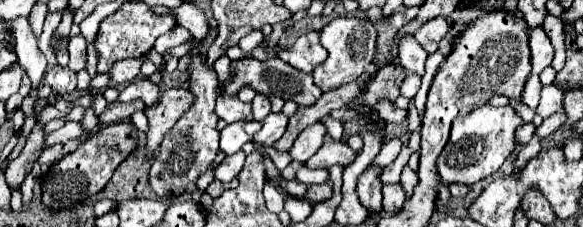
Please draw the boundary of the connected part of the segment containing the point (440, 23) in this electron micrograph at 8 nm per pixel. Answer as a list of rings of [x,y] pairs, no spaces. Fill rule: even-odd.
[[[435,17],[435,19],[429,19],[427,23],[423,23],[417,29],[415,37],[417,37],[417,41],[423,45],[423,49],[427,53],[433,53],[433,51],[437,51],[439,41],[447,35],[447,29],[449,29],[447,21],[443,17]]]

